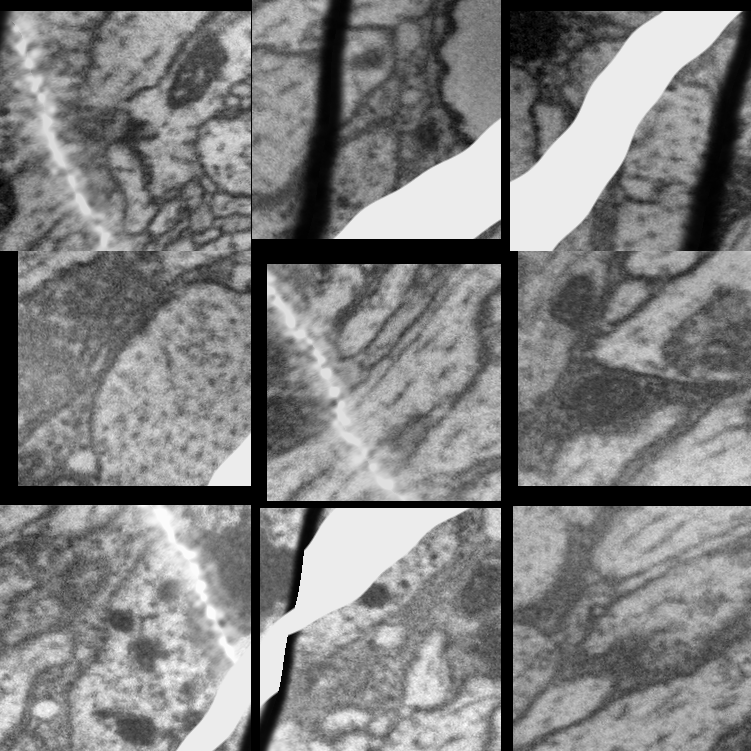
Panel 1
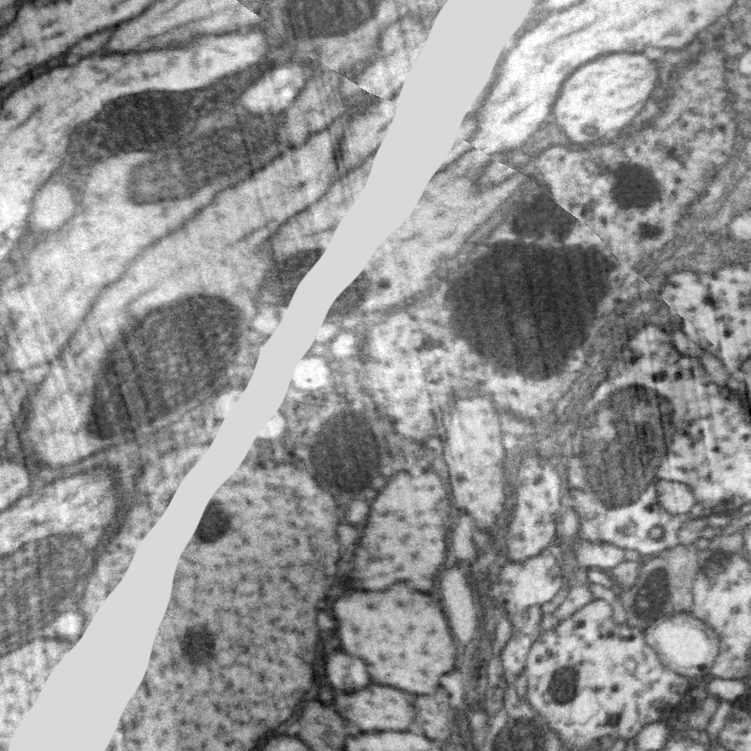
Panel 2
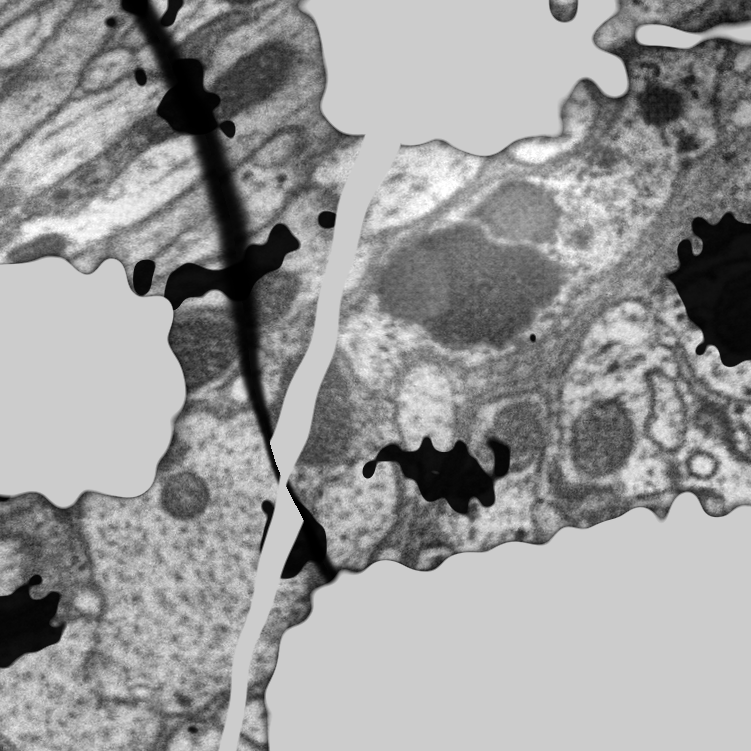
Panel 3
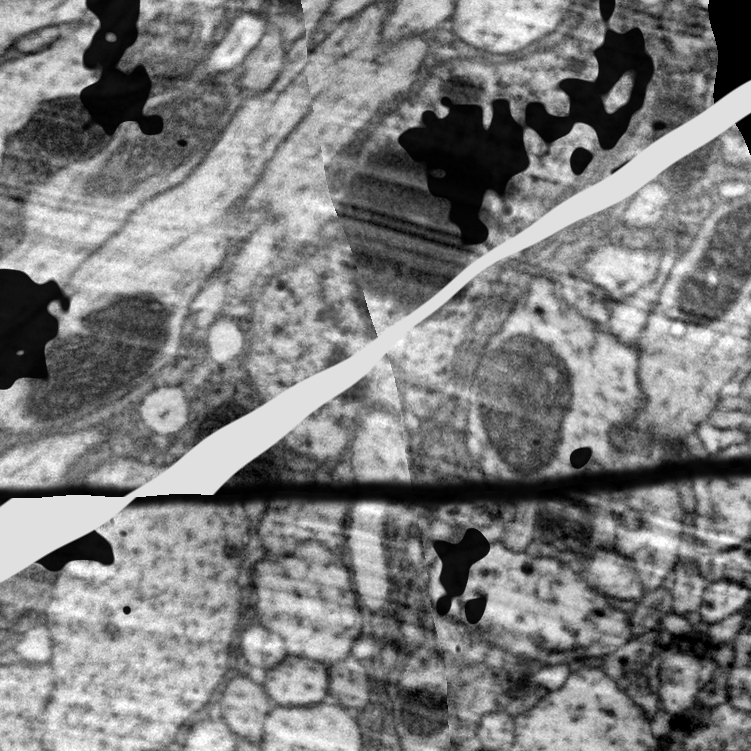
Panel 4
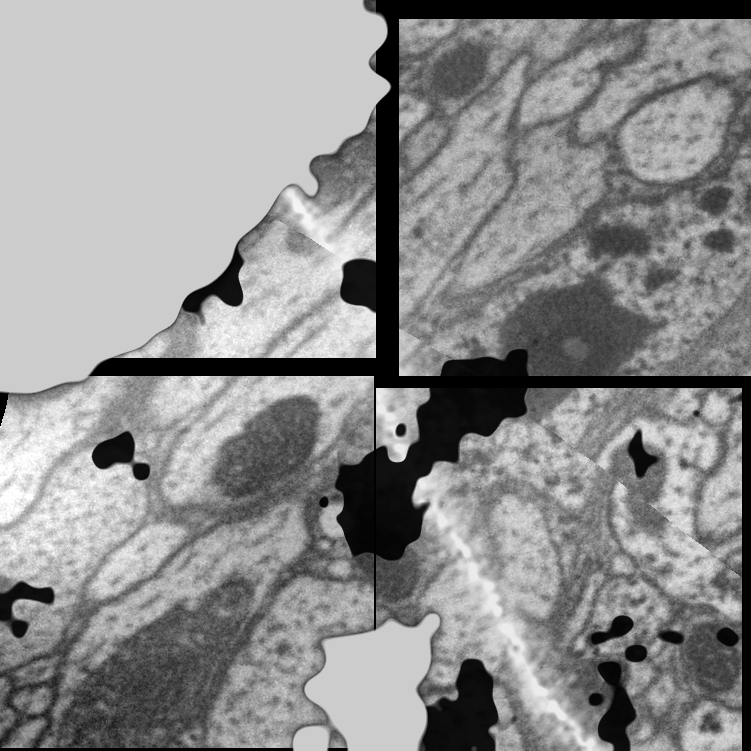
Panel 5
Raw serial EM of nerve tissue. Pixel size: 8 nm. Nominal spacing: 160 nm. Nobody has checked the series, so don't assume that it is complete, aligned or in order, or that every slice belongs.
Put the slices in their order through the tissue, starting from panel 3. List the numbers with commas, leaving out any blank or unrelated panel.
3, 2, 4, 5, 1

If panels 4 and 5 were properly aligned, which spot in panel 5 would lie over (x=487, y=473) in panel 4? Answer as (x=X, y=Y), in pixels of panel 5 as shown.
(x=624, y=560)

